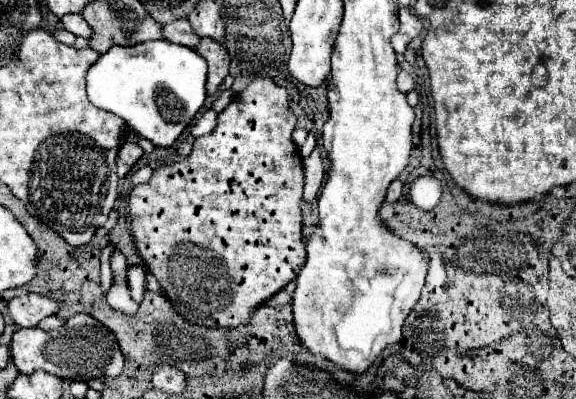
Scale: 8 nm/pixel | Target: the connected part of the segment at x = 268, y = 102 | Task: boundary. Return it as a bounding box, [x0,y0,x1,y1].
[128,77,306,323]

